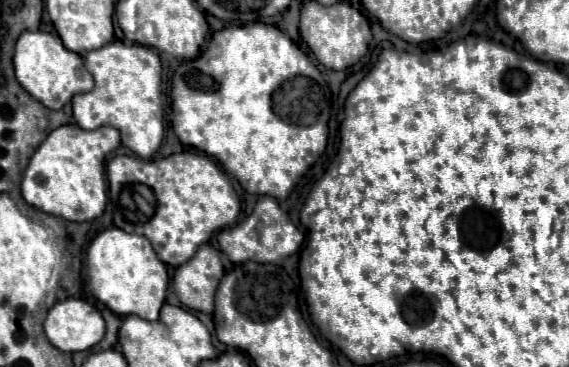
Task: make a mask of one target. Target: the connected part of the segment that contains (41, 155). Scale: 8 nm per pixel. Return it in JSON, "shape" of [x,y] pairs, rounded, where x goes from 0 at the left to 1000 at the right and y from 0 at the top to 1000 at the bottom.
{"shape":[[[132,338],[104,343],[54,425],[37,496],[40,540],[47,545],[47,556],[114,599],[153,605],[174,594],[188,556],[185,431],[209,392],[209,360],[192,343],[178,343],[160,360]]]}

